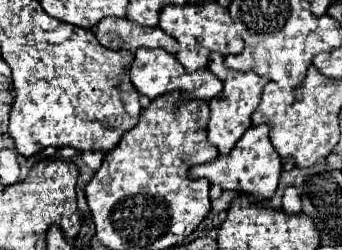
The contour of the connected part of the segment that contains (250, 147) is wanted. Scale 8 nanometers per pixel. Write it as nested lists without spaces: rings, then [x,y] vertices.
[[[258,125],[258,127],[250,127],[228,155],[218,155],[218,159],[214,159],[212,163],[192,167],[188,177],[190,179],[204,177],[210,181],[210,185],[220,185],[224,191],[238,191],[238,193],[252,195],[256,199],[268,199],[274,195],[278,187],[280,171],[282,171],[282,161],[270,143],[268,127]]]

